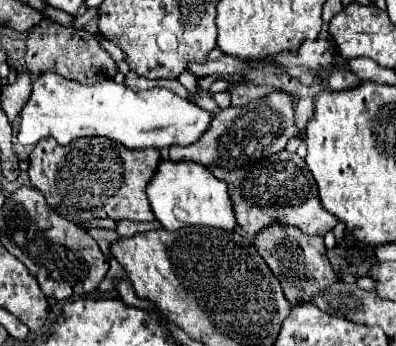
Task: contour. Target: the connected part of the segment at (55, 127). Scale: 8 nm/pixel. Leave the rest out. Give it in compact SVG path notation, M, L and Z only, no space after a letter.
M44 73L32 85L30 99L20 111L22 145L34 145L44 137L54 137L68 145L78 137L108 137L128 149L168 149L170 145L192 145L210 127L212 113L176 93L156 87L152 91L132 91L114 81L80 85L56 73Z

